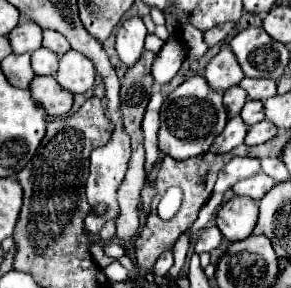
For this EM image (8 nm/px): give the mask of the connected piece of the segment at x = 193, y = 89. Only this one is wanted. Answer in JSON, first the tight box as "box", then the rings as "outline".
{"box":[159,76,227,160],"outline":[[[191,76],[179,88],[175,88],[161,106],[159,150],[177,160],[203,154],[209,150],[213,138],[225,128],[225,122],[227,112],[221,102],[221,94],[213,90],[203,76]]]}

